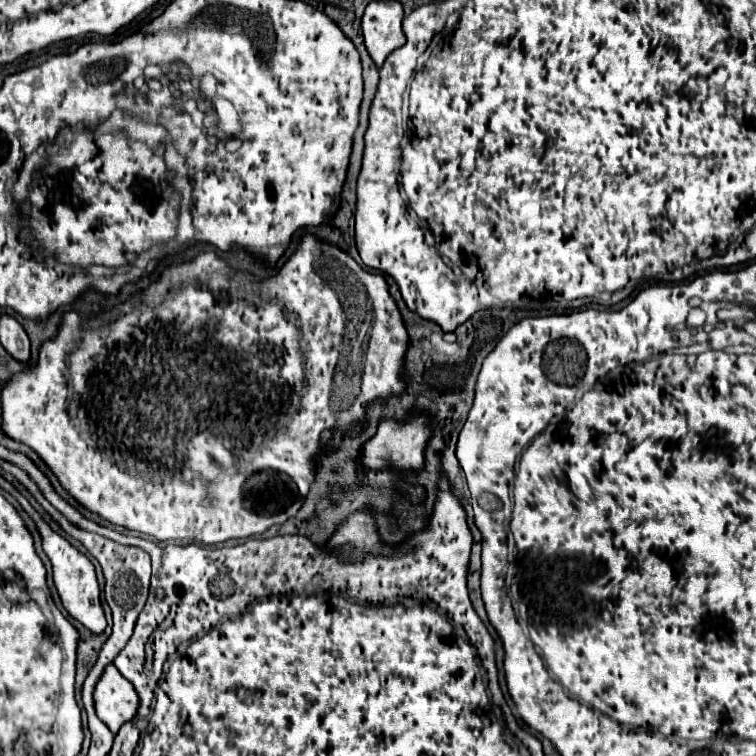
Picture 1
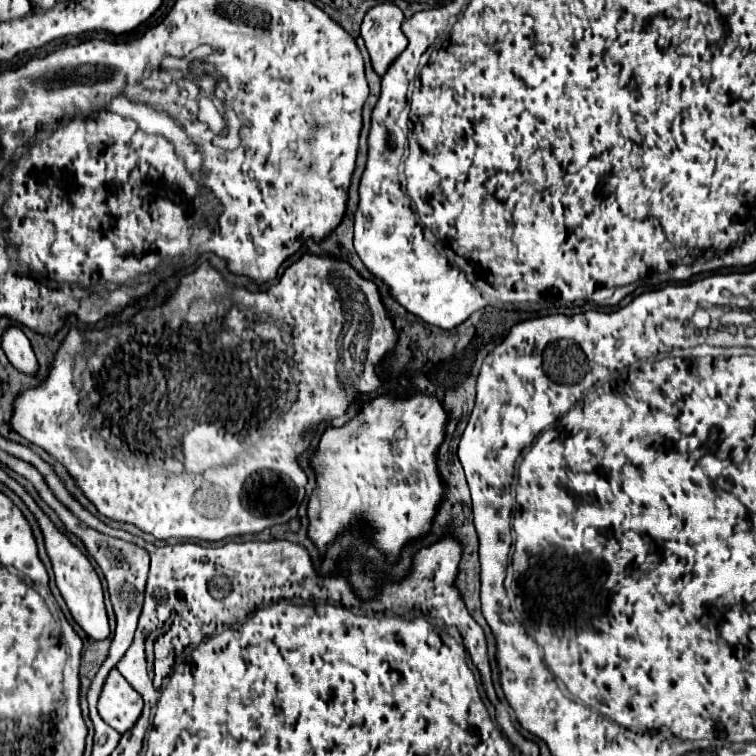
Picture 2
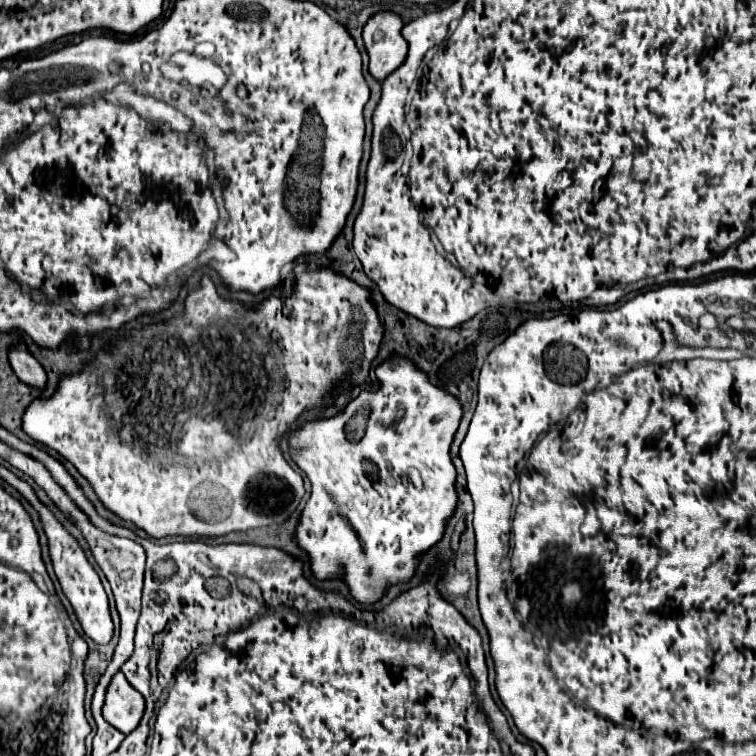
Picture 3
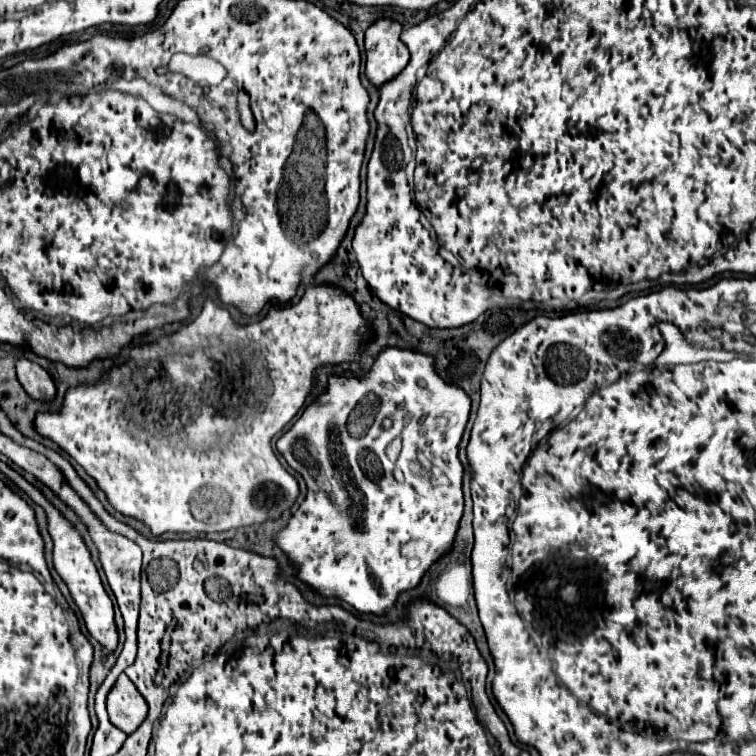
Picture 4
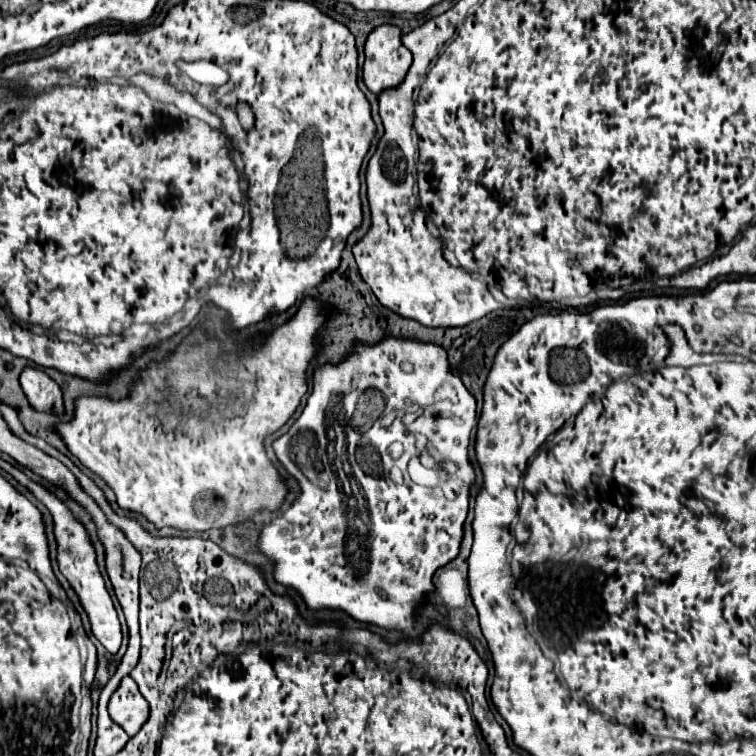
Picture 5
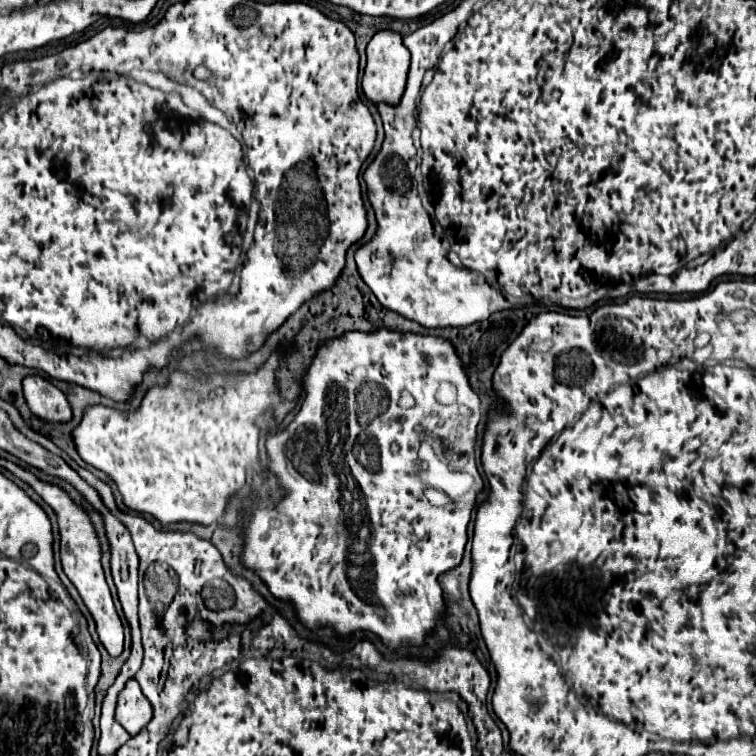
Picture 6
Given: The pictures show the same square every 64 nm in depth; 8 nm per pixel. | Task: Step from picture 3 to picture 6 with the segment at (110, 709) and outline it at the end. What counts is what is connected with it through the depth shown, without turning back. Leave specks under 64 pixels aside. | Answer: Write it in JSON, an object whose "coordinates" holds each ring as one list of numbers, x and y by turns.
{"coordinates":[[128,680,116,700,116,720,130,736,136,736,152,718,152,706,142,694,136,680]]}

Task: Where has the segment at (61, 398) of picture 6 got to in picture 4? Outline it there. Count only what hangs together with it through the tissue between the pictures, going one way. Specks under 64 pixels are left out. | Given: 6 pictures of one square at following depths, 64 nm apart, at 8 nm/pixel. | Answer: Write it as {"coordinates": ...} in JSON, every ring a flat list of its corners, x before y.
{"coordinates":[[26,358,16,360,16,374,18,374,20,384,24,386,24,390,32,398,46,400,56,394,56,388,54,388,50,374,42,366,38,366,36,362,30,362]]}

